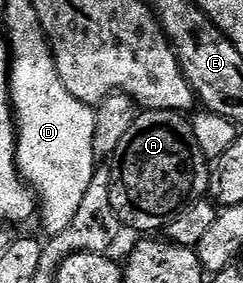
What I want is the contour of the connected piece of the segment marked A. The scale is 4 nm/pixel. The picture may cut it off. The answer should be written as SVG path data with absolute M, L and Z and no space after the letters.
M139 111L136 122L128 126L128 134L120 138L114 152L110 170L110 193L112 210L116 210L118 221L127 229L135 228L138 234L154 234L165 229L168 222L180 210L203 199L210 190L210 164L208 157L200 150L194 137L191 121L181 112Z

